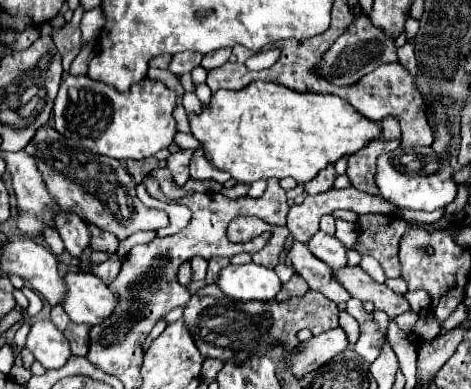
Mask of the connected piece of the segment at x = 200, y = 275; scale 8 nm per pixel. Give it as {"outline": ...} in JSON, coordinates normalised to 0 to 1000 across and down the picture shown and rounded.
{"outline":[[[414,663],[414,674],[406,674],[406,720],[410,725],[431,725],[435,704],[439,704],[439,674],[431,663]]]}

